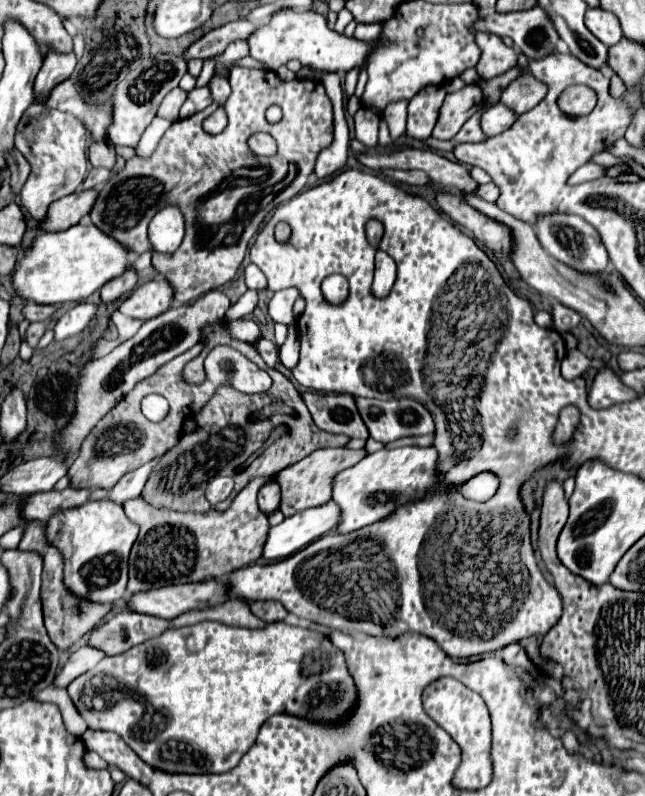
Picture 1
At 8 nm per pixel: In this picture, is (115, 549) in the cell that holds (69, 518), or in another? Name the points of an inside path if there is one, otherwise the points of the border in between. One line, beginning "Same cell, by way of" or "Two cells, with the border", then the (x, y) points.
Same cell, by way of (94, 533)

